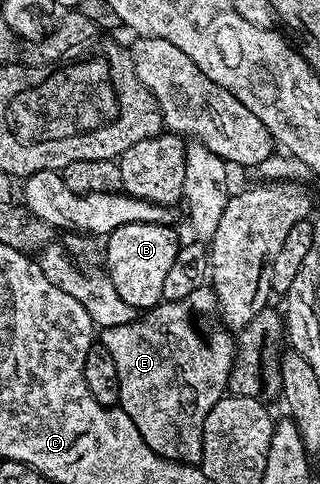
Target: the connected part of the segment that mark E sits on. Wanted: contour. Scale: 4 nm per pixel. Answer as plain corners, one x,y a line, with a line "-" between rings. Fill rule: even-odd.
208,284
184,299
162,301
131,323
100,330
99,343
111,351
119,371
119,407
160,457
197,465
203,451
203,423
229,388
235,337
221,324
217,296

